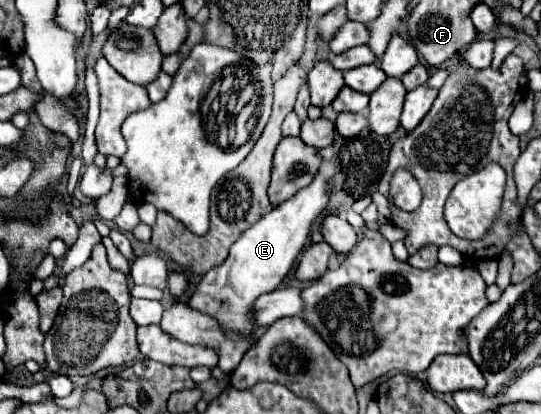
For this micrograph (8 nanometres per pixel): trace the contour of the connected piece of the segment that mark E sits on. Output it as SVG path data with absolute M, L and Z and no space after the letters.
M320 175L312 181L312 185L304 187L292 199L274 207L272 213L264 215L258 223L246 229L238 241L232 245L228 259L212 267L202 281L192 291L188 305L214 317L228 331L236 331L240 335L248 335L254 331L254 301L262 293L274 291L282 279L288 275L296 257L304 249L304 243L310 235L312 221L324 211L328 203L328 185Z

